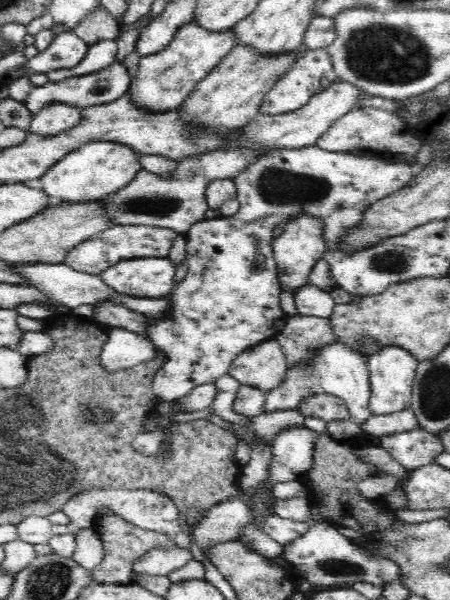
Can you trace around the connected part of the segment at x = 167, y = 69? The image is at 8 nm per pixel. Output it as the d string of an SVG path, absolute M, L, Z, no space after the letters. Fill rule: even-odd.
M195 20L183 24L171 43L155 55L140 57L139 69L132 78L129 91L131 100L151 112L166 112L181 107L196 85L207 73L237 45L235 30L225 32L211 32Z

